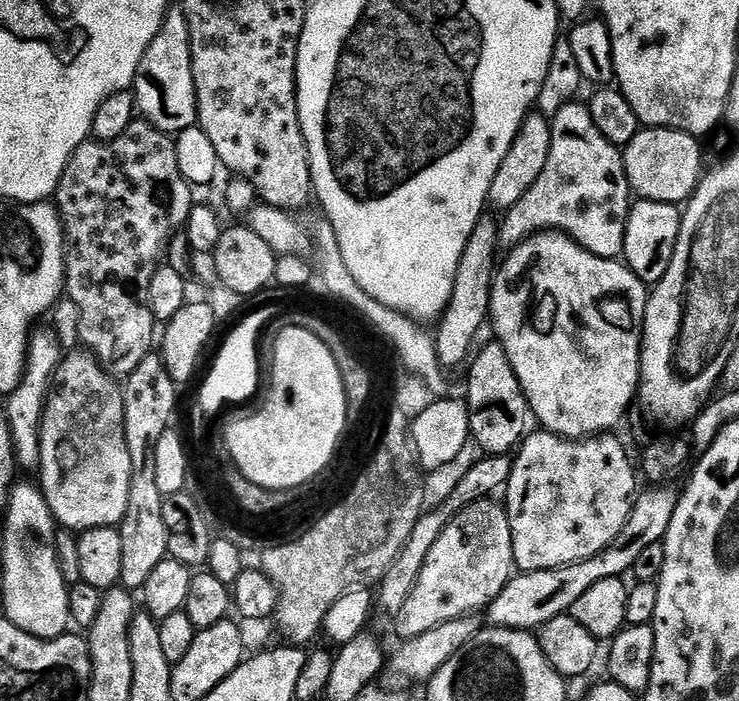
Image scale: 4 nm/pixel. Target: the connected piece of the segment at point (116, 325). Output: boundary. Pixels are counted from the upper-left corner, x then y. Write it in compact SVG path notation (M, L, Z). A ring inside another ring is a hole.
M134 122L116 140L107 142L85 142L72 155L66 170L62 174L60 184L56 187L54 203L64 222L64 239L66 241L66 255L64 257L66 296L69 301L78 306L81 311L80 344L91 352L110 375L117 378L126 378L134 370L138 370L138 362L146 358L153 351L152 339L158 336L158 321L150 310L150 282L154 278L156 269L161 267L162 257L166 252L166 245L174 235L187 225L188 215L192 212L193 185L178 170L178 154L176 141L167 132L160 132L155 126L147 122Z

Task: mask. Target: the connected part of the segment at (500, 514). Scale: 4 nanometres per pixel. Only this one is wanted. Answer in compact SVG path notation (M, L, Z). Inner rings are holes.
M485 498L462 509L438 534L438 542L430 546L410 598L395 613L400 638L413 640L426 630L434 630L434 626L442 626L442 622L479 613L502 594L514 575L514 542L505 505L494 501Z

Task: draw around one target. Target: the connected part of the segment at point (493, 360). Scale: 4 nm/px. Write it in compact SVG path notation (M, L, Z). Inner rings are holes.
M491 342L480 353L475 353L471 361L472 369L468 376L468 396L466 403L472 413L472 434L474 444L481 448L481 453L489 456L506 456L515 453L524 439L534 431L532 407L506 358L506 350L499 342Z

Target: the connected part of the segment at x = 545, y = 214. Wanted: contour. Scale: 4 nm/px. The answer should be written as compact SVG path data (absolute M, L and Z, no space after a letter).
M571 102L551 117L552 137L546 170L514 206L503 213L500 243L515 246L549 230L572 237L590 254L607 260L623 257L628 212L634 193L624 169L621 149L610 143L594 124L587 103Z

